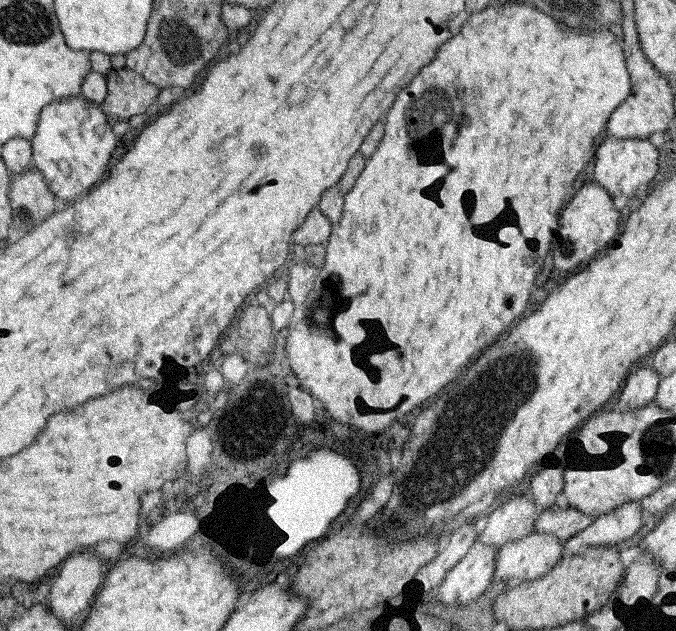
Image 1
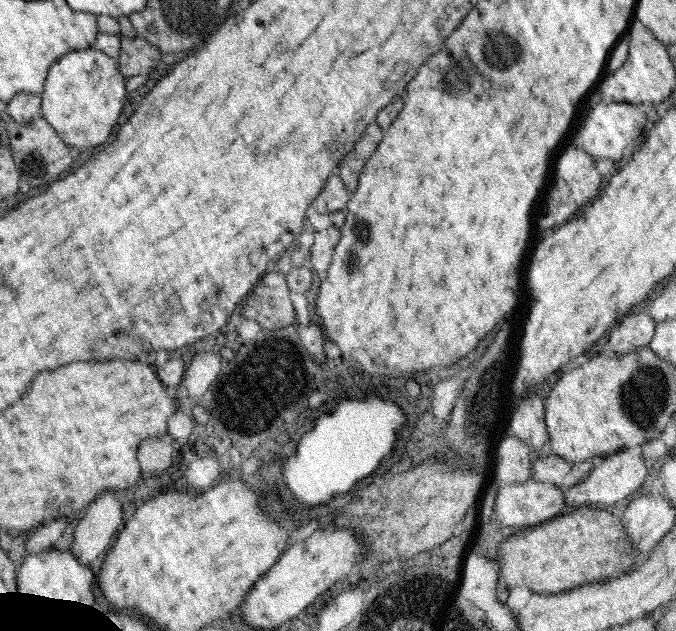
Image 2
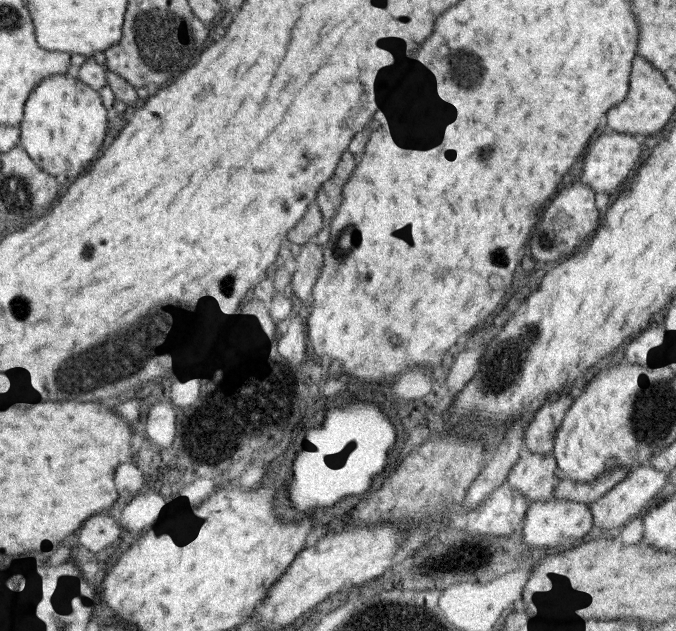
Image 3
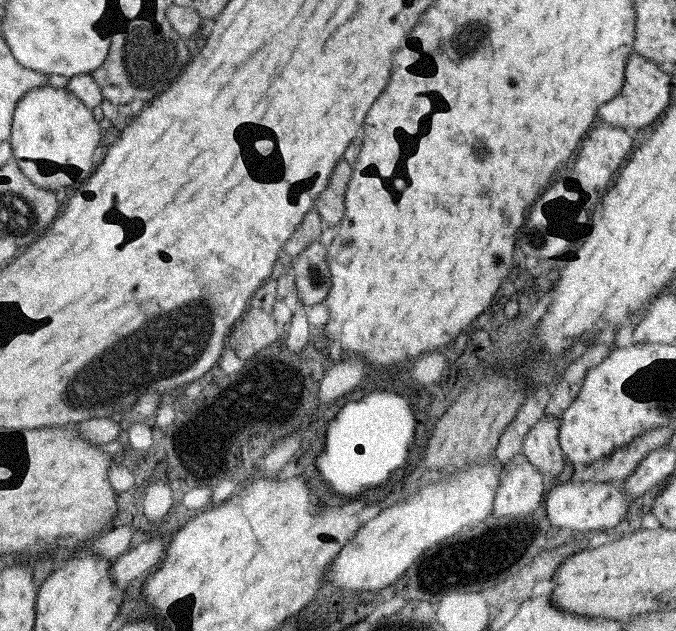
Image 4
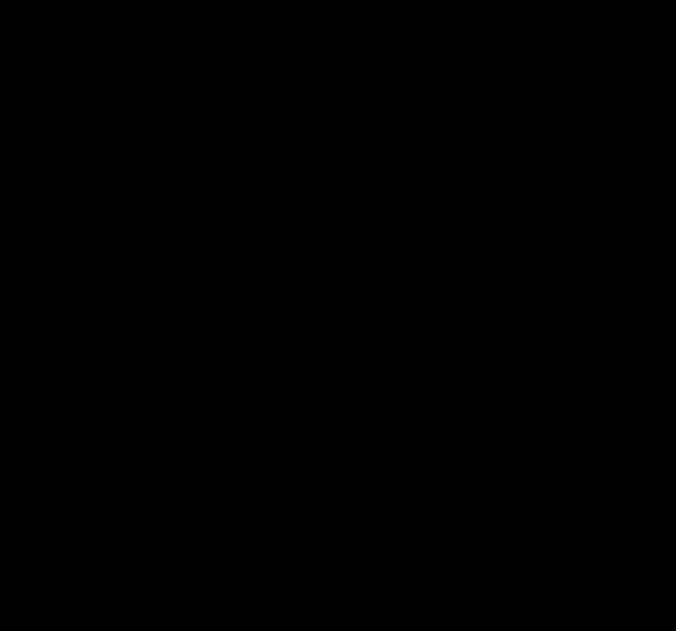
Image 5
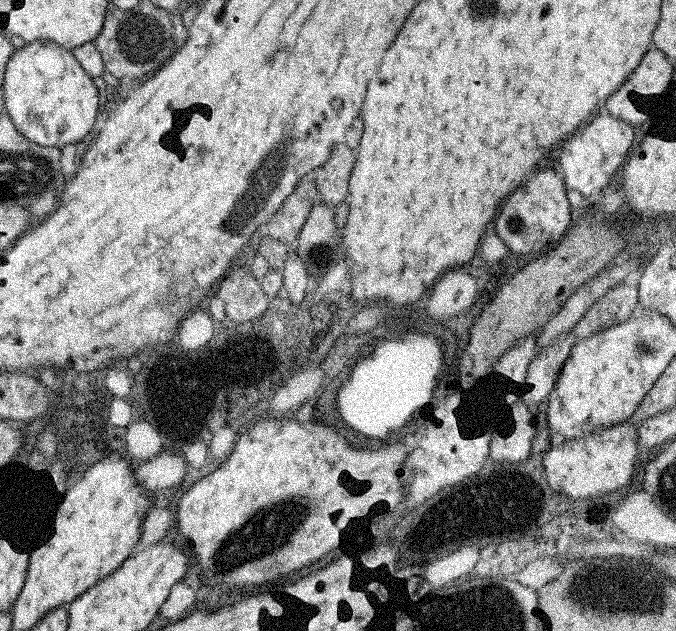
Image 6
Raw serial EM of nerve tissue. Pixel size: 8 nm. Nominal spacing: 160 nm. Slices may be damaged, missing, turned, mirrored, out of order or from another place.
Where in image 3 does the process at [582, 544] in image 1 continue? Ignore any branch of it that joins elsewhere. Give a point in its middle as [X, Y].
[626, 500]

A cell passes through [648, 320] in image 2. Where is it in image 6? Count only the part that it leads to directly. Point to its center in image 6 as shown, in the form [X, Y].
[668, 285]

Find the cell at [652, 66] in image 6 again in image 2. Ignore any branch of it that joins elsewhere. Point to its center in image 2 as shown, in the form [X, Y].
[648, 78]

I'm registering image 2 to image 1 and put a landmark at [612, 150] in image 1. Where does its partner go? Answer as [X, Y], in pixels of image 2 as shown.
[607, 116]

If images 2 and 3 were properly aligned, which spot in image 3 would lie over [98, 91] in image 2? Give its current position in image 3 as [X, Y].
[82, 128]

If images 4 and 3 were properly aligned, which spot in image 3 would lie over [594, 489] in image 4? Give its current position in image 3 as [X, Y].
[582, 490]

